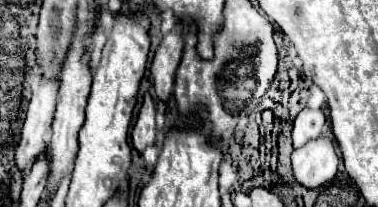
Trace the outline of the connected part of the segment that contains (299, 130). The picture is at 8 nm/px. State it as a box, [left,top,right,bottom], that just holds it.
[292,108,326,148]

